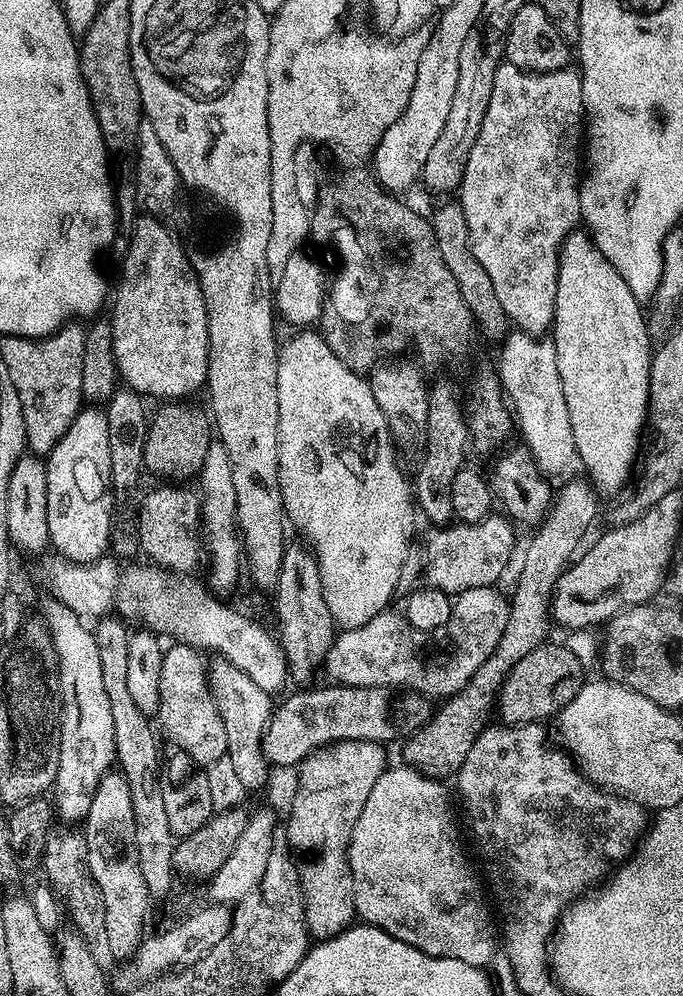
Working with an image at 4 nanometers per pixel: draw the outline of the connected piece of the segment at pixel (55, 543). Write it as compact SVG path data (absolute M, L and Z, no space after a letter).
M96 406L81 407L74 422L62 434L54 450L46 457L46 526L48 543L59 555L76 564L89 564L109 551L109 540L114 531L112 502L114 493L111 482L109 431L105 413Z

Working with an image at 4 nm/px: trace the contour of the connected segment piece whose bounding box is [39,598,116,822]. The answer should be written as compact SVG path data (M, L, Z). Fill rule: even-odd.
M55 598L40 608L39 615L50 630L54 650L58 658L56 673L60 682L60 749L58 750L58 774L54 785L54 812L57 817L64 820L83 821L90 810L90 802L94 802L94 790L98 790L98 782L104 777L116 759L114 740L114 721L111 714L110 699L106 696L106 687L102 678L102 661L98 654L98 644L91 627L70 606Z

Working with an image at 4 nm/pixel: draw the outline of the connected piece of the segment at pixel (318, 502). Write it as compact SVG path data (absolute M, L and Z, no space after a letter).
M300 330L293 340L283 341L278 358L278 478L282 490L282 502L286 513L286 520L305 536L307 547L311 548L316 555L318 570L322 578L322 594L326 598L326 606L330 606L330 614L333 621L341 629L357 628L370 618L374 618L379 612L387 609L393 602L392 595L397 595L400 586L400 575L402 574L402 562L406 562L408 548L414 539L416 528L416 516L418 520L418 509L414 499L414 488L404 477L400 464L396 461L398 449L392 442L392 435L388 429L386 418L382 410L378 410L378 402L374 402L374 394L370 390L367 379L361 373L350 370L326 346L323 336L316 330Z

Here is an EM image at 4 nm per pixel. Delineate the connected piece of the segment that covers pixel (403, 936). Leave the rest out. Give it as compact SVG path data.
M389 767L380 775L378 782L374 782L374 790L370 790L370 798L366 798L366 806L362 806L358 822L354 822L348 861L354 878L356 915L363 923L386 930L386 934L426 954L458 958L458 962L484 968L491 962L492 955L498 952L498 928L494 923L485 889L484 892L480 889L480 884L464 857L448 788L442 784L444 782L415 768L401 767Z

